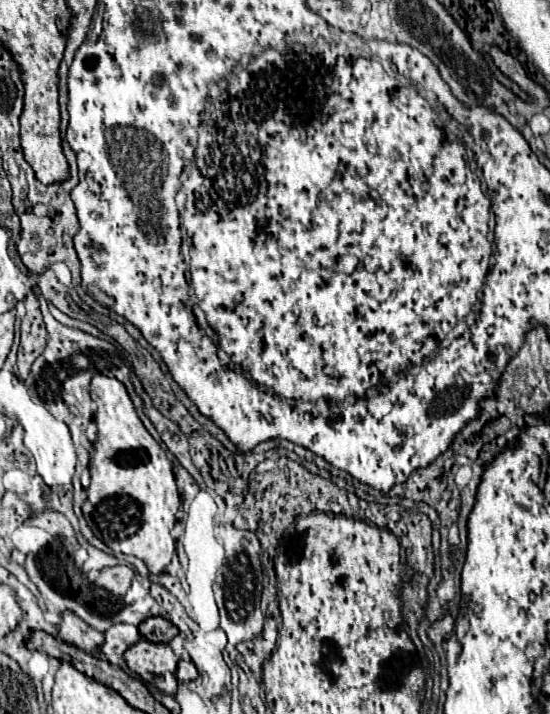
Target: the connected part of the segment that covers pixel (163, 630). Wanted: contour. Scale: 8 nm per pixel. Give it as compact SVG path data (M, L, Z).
M149 617L139 625L141 635L151 643L169 643L179 631L165 617Z

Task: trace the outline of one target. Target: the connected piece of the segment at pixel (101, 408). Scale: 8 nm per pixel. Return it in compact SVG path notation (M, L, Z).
M95 375L91 379L91 399L97 405L97 441L89 461L91 485L87 489L87 499L93 505L91 519L97 527L97 535L113 553L135 555L145 561L149 571L157 571L159 575L175 553L171 529L177 523L175 513L179 511L181 497L175 485L173 467L165 449L137 417L133 401L121 381Z

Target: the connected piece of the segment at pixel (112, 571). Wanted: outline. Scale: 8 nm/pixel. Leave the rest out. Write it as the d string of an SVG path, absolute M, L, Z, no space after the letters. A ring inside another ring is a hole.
M115 565L115 567L105 567L101 571L101 575L97 577L97 585L111 591L117 597L123 597L133 581L133 569L129 569L127 565Z

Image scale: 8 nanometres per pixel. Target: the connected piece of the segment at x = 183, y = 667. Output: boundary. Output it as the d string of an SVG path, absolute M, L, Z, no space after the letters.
M179 661L175 675L177 675L177 679L179 679L181 683L189 683L189 681L197 679L197 669L195 669L195 665L189 663L189 661Z

